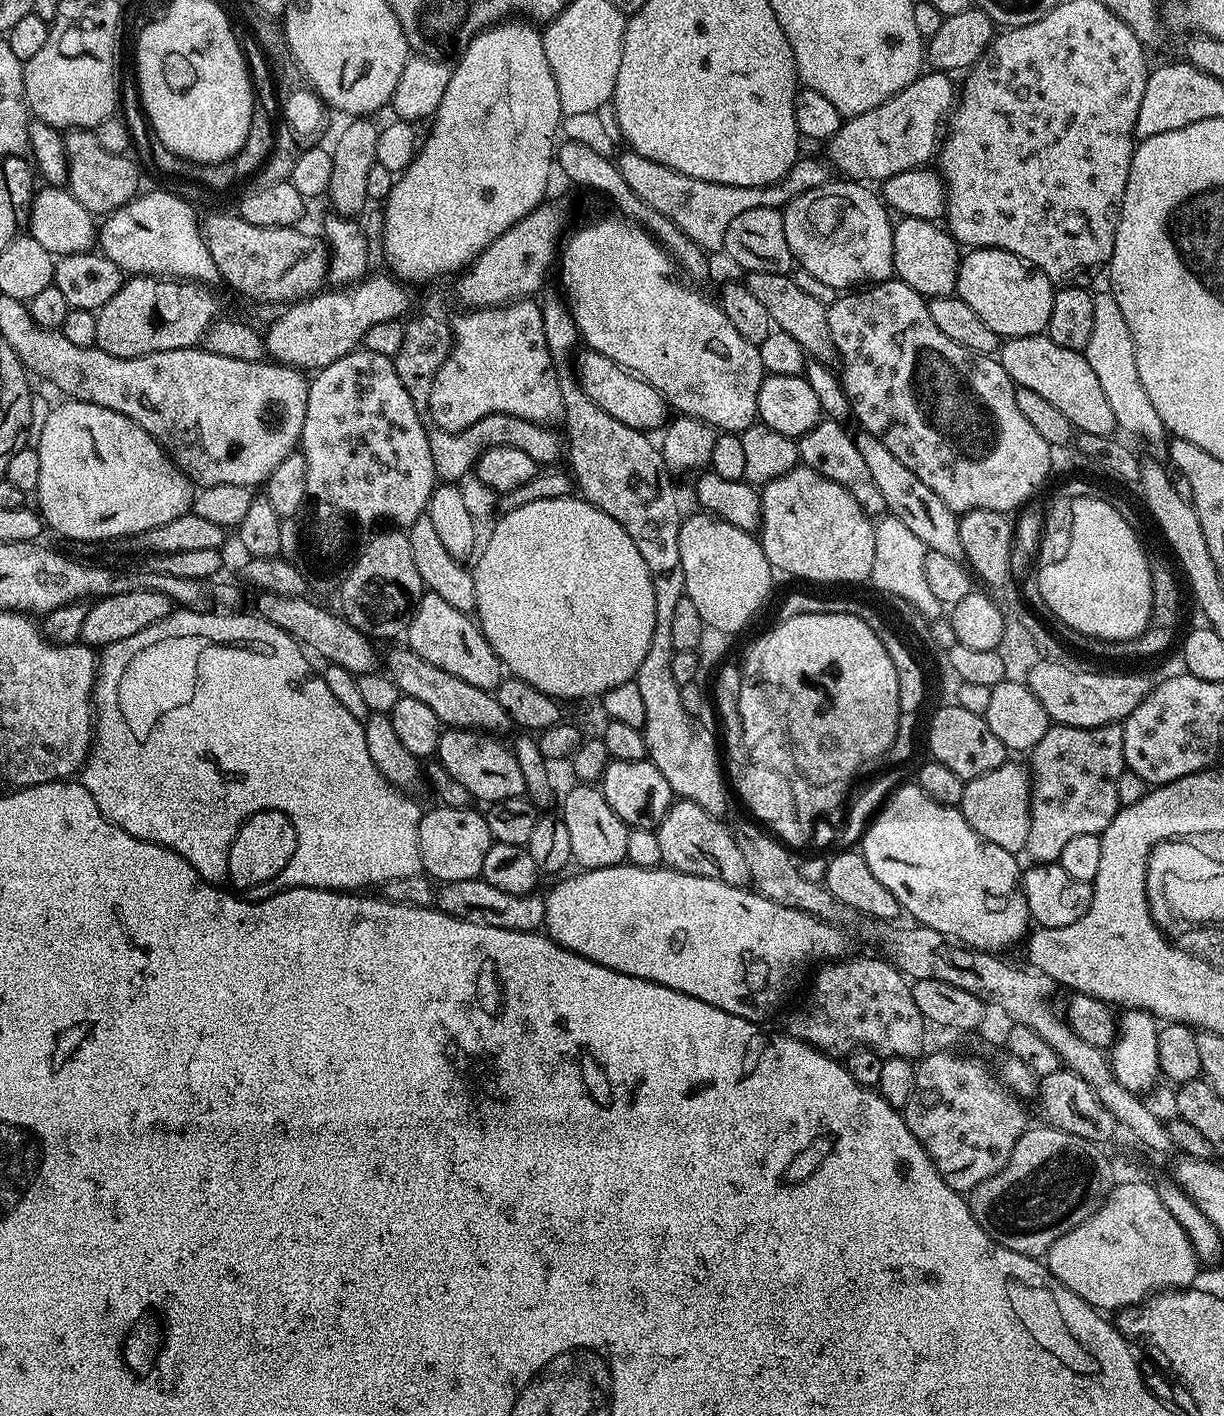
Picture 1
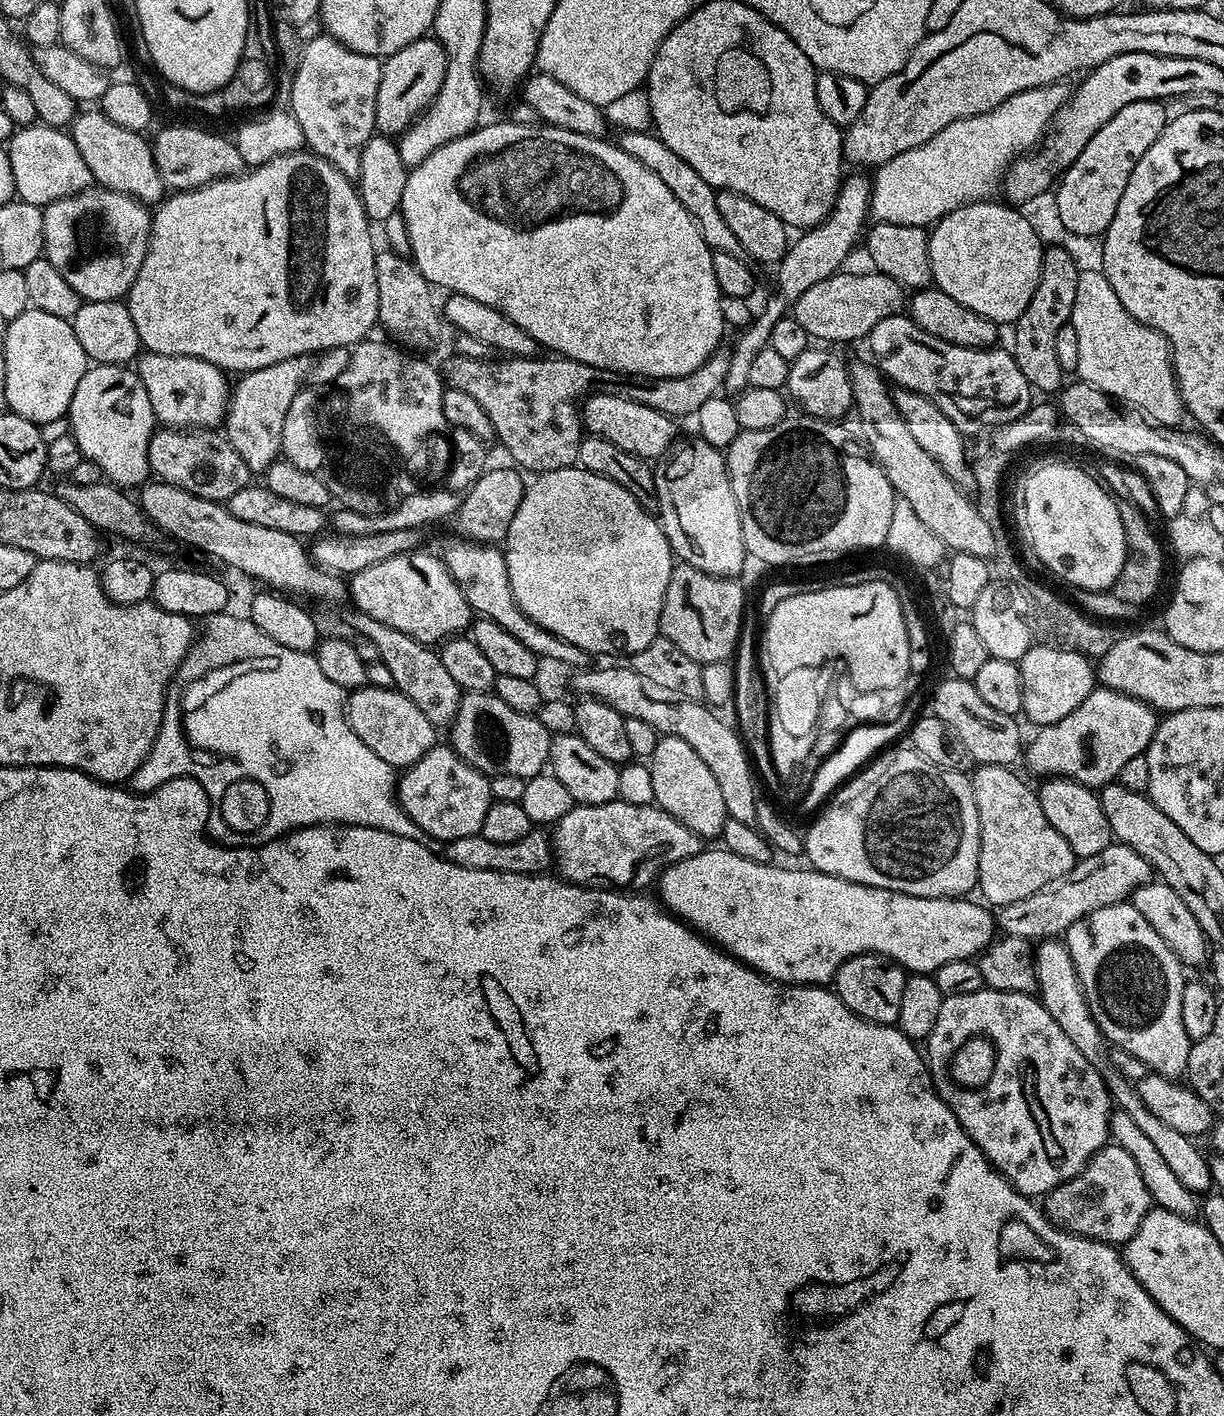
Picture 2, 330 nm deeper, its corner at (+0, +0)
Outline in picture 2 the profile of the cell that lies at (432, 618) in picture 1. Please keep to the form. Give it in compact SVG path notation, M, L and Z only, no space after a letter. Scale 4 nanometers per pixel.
M424 551L398 554L358 570L350 577L350 600L352 596L354 607L370 614L374 622L394 626L394 630L402 630L402 634L410 634L418 642L436 646L461 635L471 625L474 613L443 559Z

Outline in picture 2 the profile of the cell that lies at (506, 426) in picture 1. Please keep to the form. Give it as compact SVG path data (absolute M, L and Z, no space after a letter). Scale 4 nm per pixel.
M717 350L710 359L702 362L702 366L698 366L698 370L694 370L694 374L655 380L649 376L602 370L563 358L500 358L495 364L492 358L479 360L455 354L449 356L444 368L442 364L445 385L462 390L462 394L470 394L470 398L474 398L474 402L486 410L495 439L500 439L505 450L517 460L515 463L525 473L531 474L562 470L577 463L582 439L578 405L589 393L614 394L642 402L642 406L650 406L673 418L692 418L702 402L710 402L710 398L717 396L724 388L726 370L730 370L731 360L727 351Z

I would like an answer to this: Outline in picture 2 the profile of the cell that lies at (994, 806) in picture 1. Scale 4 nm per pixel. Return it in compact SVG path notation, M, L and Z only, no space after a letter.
M1096 686L1078 710L1070 710L1066 718L1043 725L1029 744L1027 741L1022 760L1039 778L1063 778L1101 790L1119 777L1122 766L1126 766L1130 758L1142 756L1148 751L1157 723L1158 713L1149 704L1133 696Z

